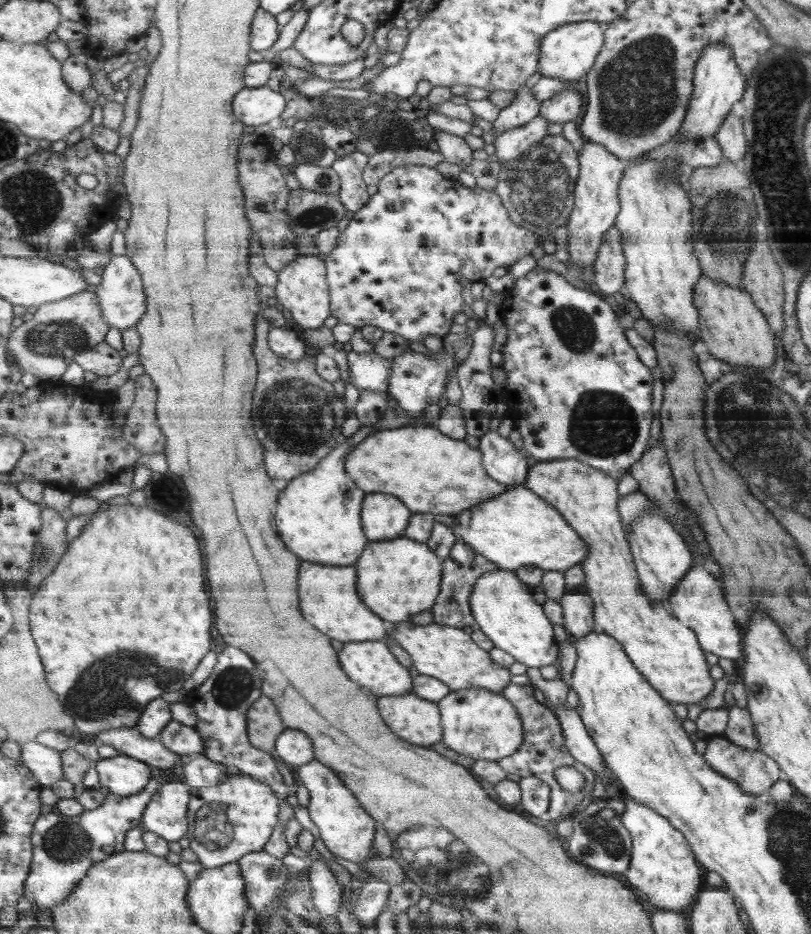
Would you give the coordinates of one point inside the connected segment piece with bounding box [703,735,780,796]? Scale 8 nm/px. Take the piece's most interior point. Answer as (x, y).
(754, 771)

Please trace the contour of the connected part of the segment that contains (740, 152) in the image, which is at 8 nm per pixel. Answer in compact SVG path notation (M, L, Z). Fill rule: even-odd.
M730 111L722 121L720 130L716 133L716 140L720 144L724 158L734 163L742 163L746 155L746 138L743 132L743 120Z

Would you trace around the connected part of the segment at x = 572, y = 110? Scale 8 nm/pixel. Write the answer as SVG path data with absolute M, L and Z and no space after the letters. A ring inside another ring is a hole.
M573 85L542 102L540 115L548 122L564 124L578 118L581 104L576 85Z

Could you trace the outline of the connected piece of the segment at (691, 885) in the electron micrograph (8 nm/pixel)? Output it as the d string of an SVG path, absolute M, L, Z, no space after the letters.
M617 795L623 799L624 813L621 821L630 833L633 844L631 861L624 874L630 887L648 894L650 904L656 908L673 911L686 908L696 898L694 894L700 890L700 874L692 854L693 847L686 844L685 836L660 813L628 795Z

